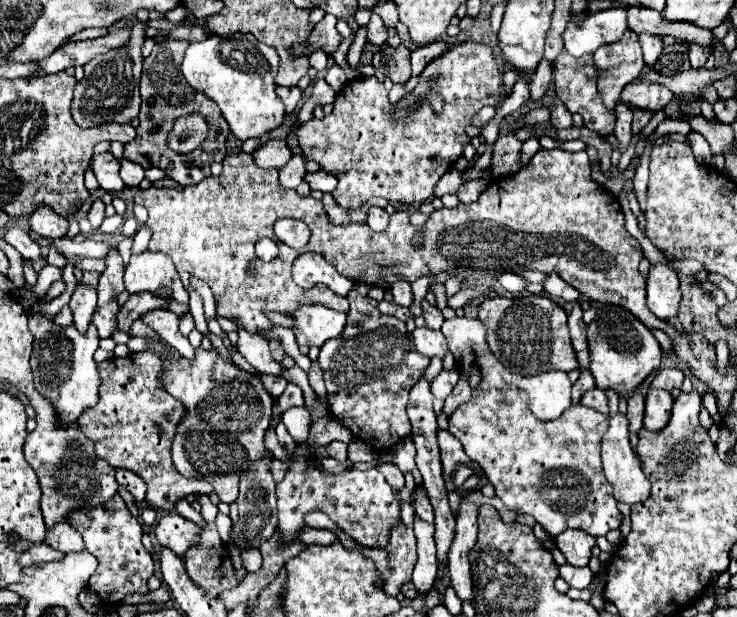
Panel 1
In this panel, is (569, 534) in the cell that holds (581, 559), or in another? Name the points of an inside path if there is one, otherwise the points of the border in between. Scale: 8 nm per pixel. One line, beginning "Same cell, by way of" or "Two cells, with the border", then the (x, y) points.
Same cell, by way of (572, 554)

